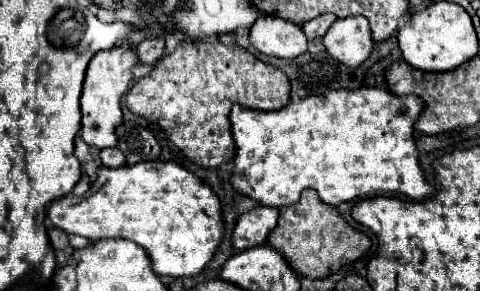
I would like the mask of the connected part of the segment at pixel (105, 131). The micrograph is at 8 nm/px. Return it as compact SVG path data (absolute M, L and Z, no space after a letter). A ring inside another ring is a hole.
M121 47L109 49L109 51L99 51L85 75L83 83L83 93L81 93L81 111L83 111L83 129L81 137L87 145L95 145L99 149L107 147L117 147L119 137L117 137L117 127L123 123L123 109L121 109L121 97L127 93L131 81L133 81L133 65L137 65L137 53L135 51L125 51Z

